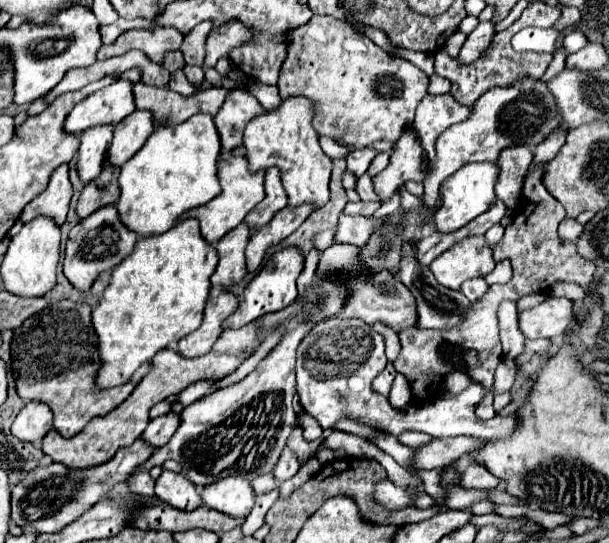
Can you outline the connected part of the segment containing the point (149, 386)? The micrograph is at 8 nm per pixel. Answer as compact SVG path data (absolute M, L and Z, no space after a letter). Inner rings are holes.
M289 305L287 309L279 311L279 313L271 313L265 315L263 319L259 319L257 323L245 325L243 329L229 329L223 331L221 337L215 341L215 345L211 347L211 351L203 357L195 357L195 359L183 359L177 351L173 349L163 349L159 351L153 361L151 361L151 371L141 379L141 383L133 389L133 393L119 405L115 407L109 415L99 417L99 419L91 419L91 423L87 423L87 427L71 437L71 439L63 439L57 431L49 431L43 439L41 451L45 455L49 455L55 463L63 463L69 469L89 469L95 465L101 465L109 459L113 459L113 455L117 453L119 447L127 447L131 445L137 437L141 437L141 433L145 431L147 423L149 423L149 411L155 403L171 397L171 395L179 395L187 385L201 381L201 379L211 379L211 377L225 377L229 373L233 373L239 363L243 359L247 359L255 347L259 347L265 331L269 331L271 327L275 327L277 323L281 323L283 319L287 319L293 313L295 305Z

